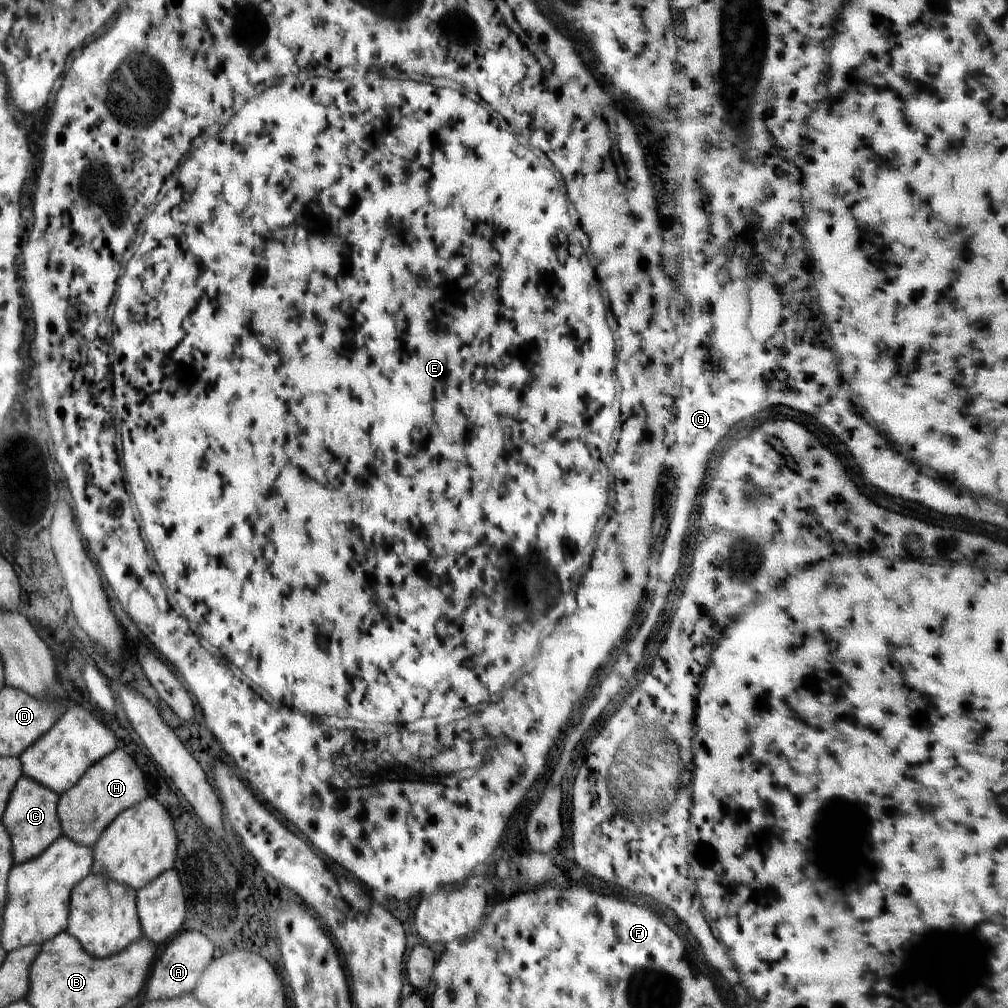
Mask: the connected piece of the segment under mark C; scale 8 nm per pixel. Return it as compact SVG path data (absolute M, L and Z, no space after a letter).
M29 776L16 782L18 790L14 790L14 798L9 798L10 810L6 811L6 818L2 818L4 826L9 831L12 843L12 856L15 865L32 861L40 857L58 837L62 836L60 815L57 806L60 795Z

